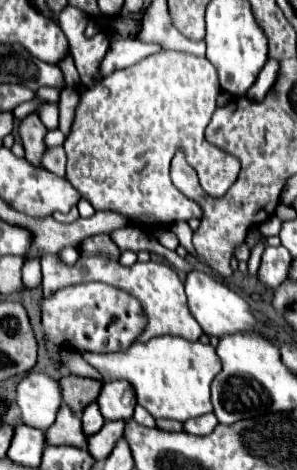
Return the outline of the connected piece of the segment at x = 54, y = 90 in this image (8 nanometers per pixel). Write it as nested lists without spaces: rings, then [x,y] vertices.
[[[42,87],[42,89],[36,91],[36,99],[40,99],[40,101],[56,101],[58,103],[60,91],[62,91],[60,87]]]

